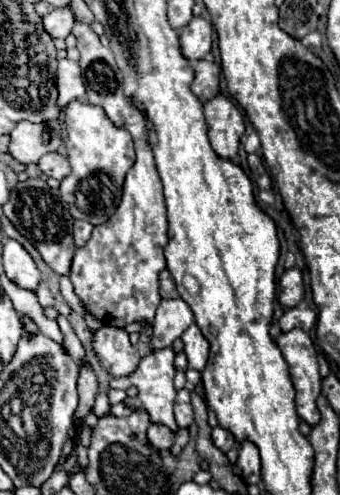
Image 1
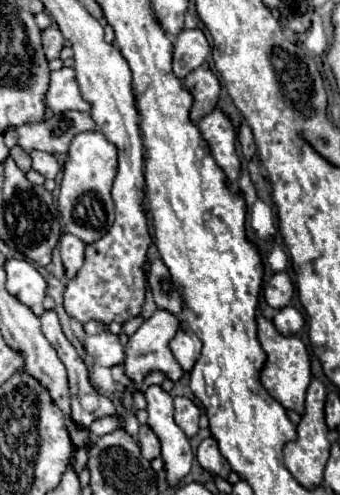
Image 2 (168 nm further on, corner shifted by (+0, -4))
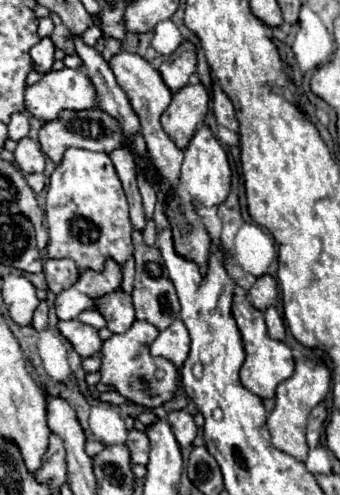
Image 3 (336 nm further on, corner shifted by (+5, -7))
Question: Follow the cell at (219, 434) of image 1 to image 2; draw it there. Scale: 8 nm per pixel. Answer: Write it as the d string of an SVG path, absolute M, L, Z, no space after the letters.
M213 437L203 439L203 443L197 449L197 459L199 459L199 463L201 463L203 469L207 469L209 473L215 473L215 475L227 479L231 467L225 461L225 457L221 457L219 445L217 445L217 441Z

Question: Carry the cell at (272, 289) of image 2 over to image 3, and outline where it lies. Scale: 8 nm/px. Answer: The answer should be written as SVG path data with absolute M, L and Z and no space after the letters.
M268 274L260 276L248 290L248 300L258 310L266 310L276 302L276 298L278 298L278 286L276 286L276 280Z

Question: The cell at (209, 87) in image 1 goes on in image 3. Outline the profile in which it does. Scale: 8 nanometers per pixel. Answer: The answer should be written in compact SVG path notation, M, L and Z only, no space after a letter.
M188 84L172 94L170 106L162 114L162 128L170 140L184 150L196 128L204 122L210 96L202 84Z

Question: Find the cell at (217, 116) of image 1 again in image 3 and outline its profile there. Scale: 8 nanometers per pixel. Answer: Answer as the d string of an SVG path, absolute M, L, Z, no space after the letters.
M204 124L184 150L184 162L180 170L180 197L182 200L187 199L187 194L190 194L198 206L212 208L220 206L226 200L228 190L230 190L230 166L226 152L222 150L220 142L210 132L210 128Z

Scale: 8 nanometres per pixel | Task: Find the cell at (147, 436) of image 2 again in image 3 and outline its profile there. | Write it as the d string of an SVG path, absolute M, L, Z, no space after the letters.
M130 430L130 432L128 432L126 446L128 446L128 450L130 450L130 460L132 460L132 464L142 464L142 466L148 464L150 442L148 442L148 436L146 436L144 432Z

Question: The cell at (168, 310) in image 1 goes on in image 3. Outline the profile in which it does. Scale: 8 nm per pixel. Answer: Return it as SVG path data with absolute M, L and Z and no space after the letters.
M136 320L128 332L110 336L100 348L100 360L102 360L100 382L112 386L120 396L124 396L132 404L142 406L146 410L166 404L168 400L174 398L174 394L178 390L176 366L166 358L150 356L148 348L156 336L158 336L158 330L152 324L148 324L144 320Z

